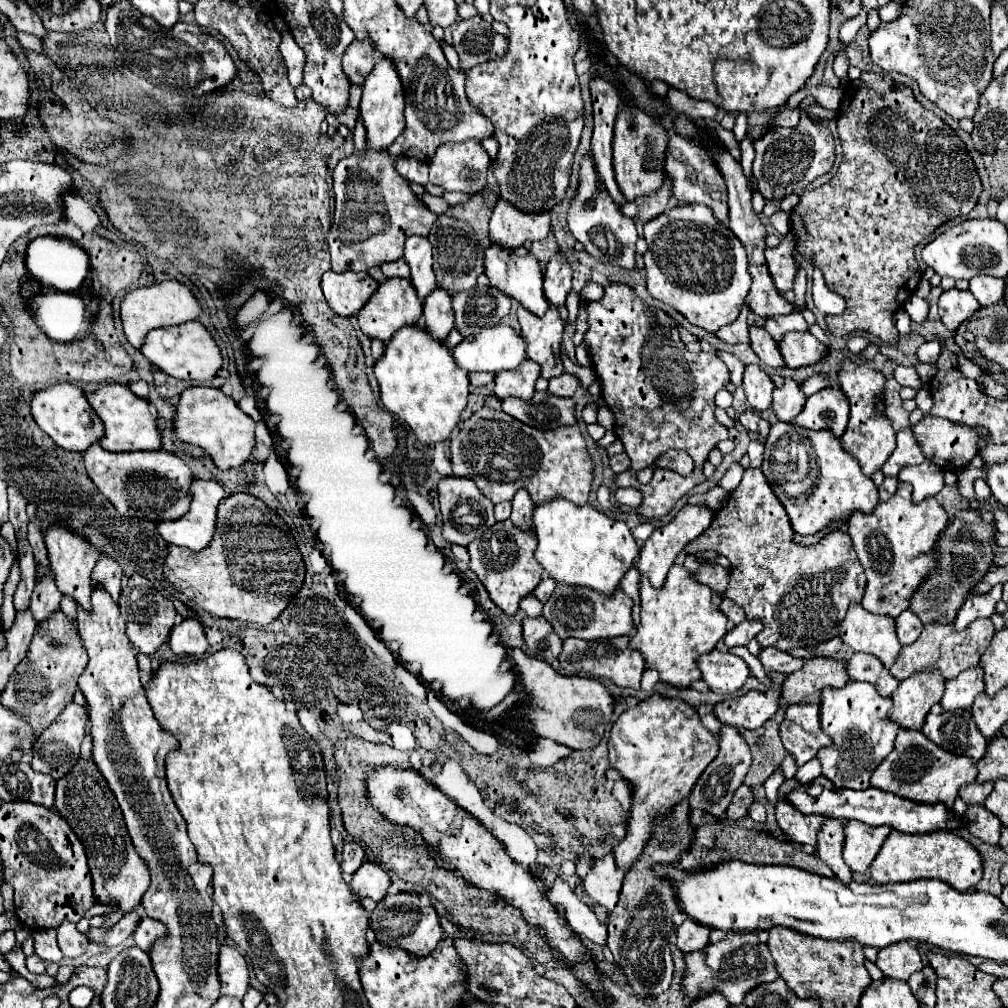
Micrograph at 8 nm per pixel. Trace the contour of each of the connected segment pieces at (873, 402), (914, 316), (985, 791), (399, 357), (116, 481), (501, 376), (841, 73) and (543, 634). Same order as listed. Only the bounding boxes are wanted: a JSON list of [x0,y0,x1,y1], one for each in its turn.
[[837,358,895,476],[903,296,929,324],[959,782,993,804],[373,324,469,444],[85,444,193,520],[493,360,541,400],[833,50,849,78],[523,618,561,660]]

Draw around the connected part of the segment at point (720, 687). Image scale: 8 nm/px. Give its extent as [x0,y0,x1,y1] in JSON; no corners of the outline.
[697,648,747,694]

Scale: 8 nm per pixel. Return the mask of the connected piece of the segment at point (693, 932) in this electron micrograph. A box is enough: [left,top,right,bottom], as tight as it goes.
[675,918,711,952]

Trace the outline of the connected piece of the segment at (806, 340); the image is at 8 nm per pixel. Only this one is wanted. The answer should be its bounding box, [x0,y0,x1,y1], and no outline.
[779,332,827,368]

